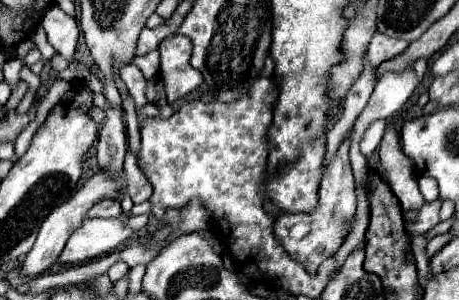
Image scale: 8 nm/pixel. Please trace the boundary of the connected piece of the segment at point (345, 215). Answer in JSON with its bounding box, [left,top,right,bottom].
[273,135,355,273]

